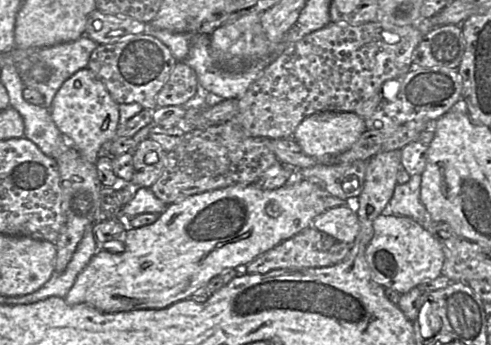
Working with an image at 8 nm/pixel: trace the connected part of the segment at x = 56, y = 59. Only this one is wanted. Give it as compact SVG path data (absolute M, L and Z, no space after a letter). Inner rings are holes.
M84 35L73 42L39 49L27 58L31 62L44 62L50 68L50 76L45 82L20 76L24 87L39 91L44 97L43 106L50 110L60 87L77 71L87 67L89 58L97 46L94 40Z

